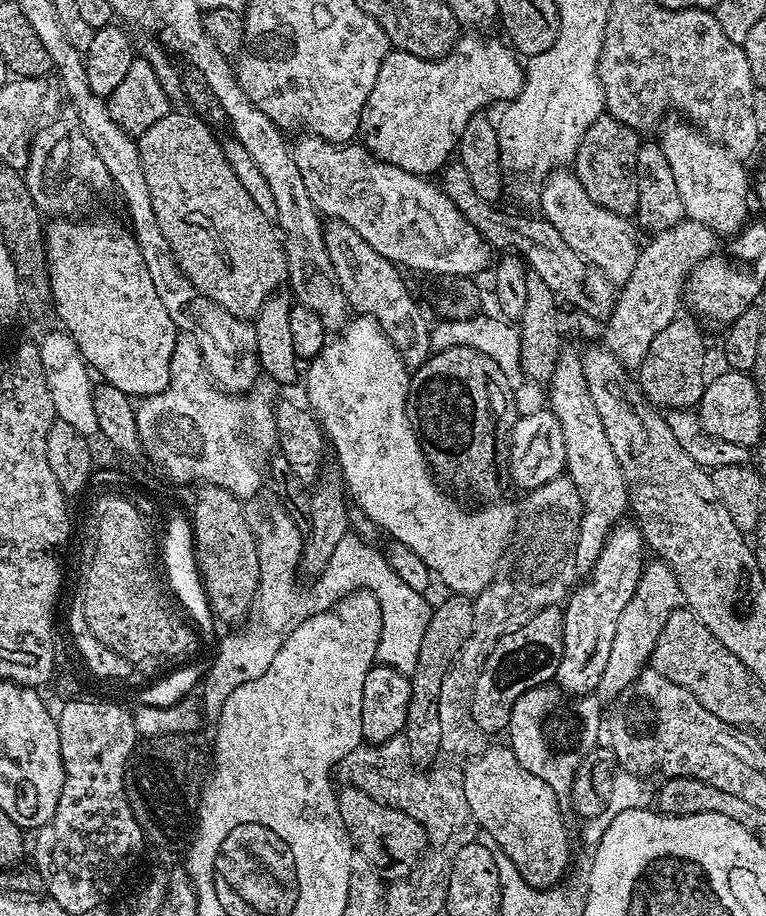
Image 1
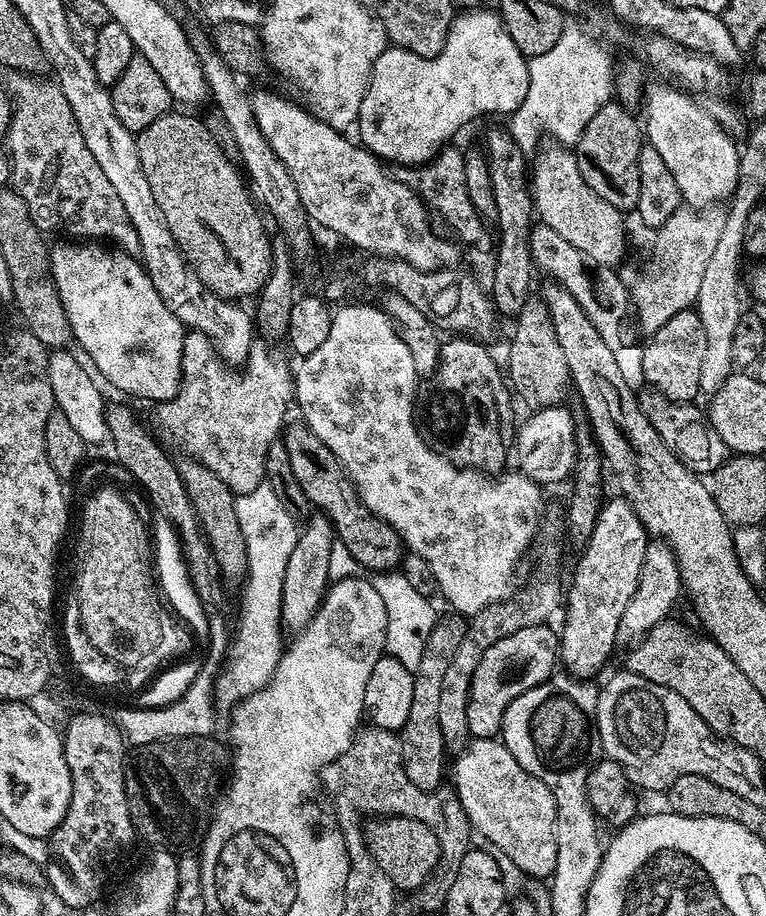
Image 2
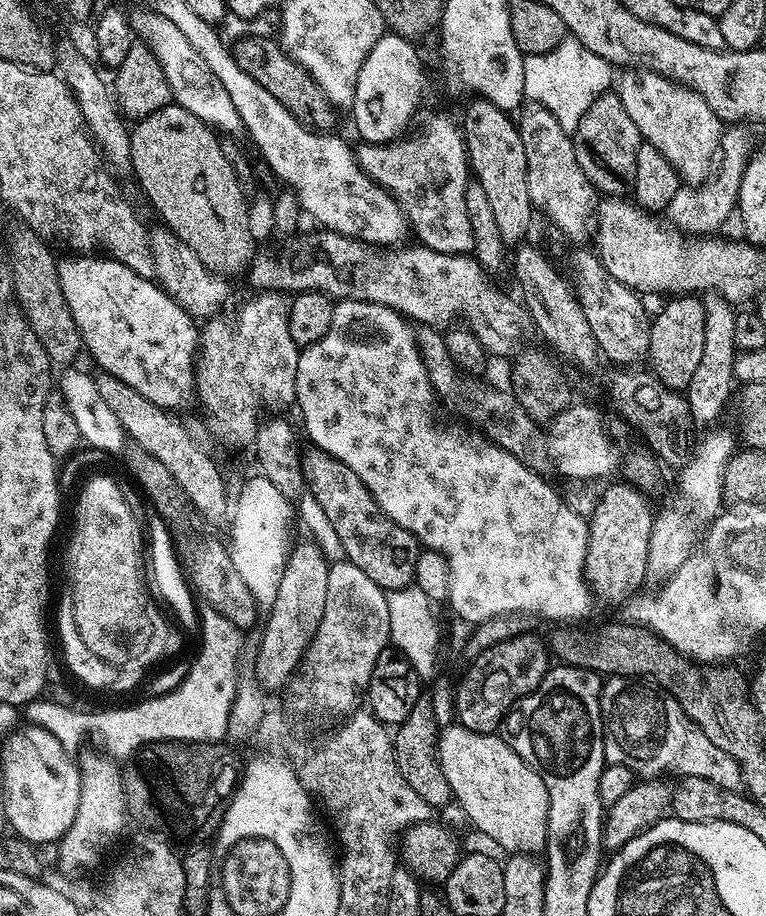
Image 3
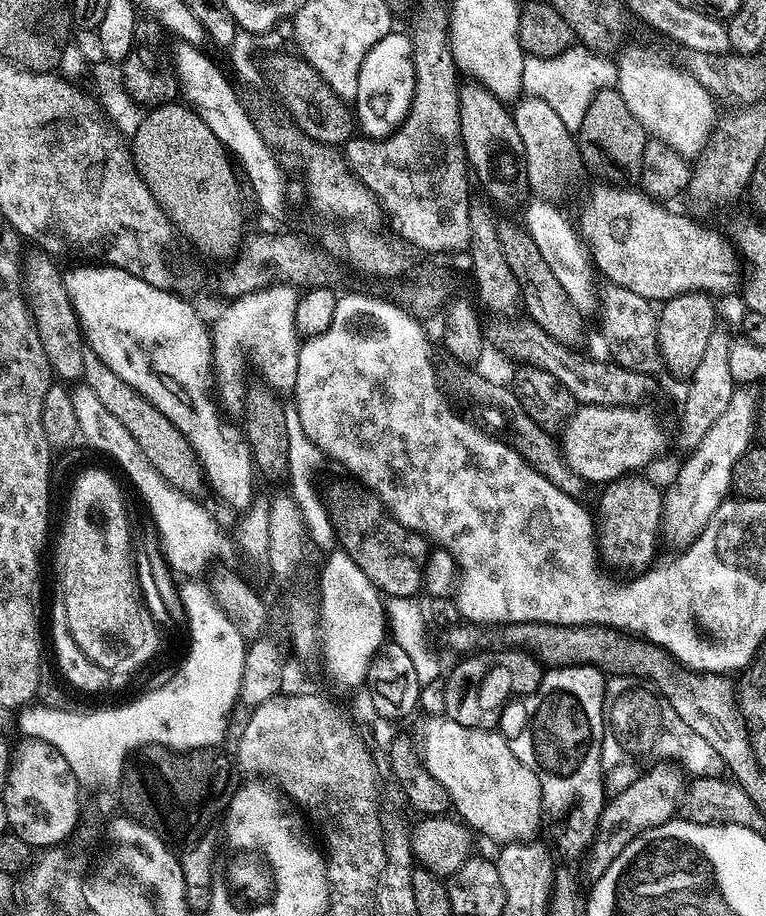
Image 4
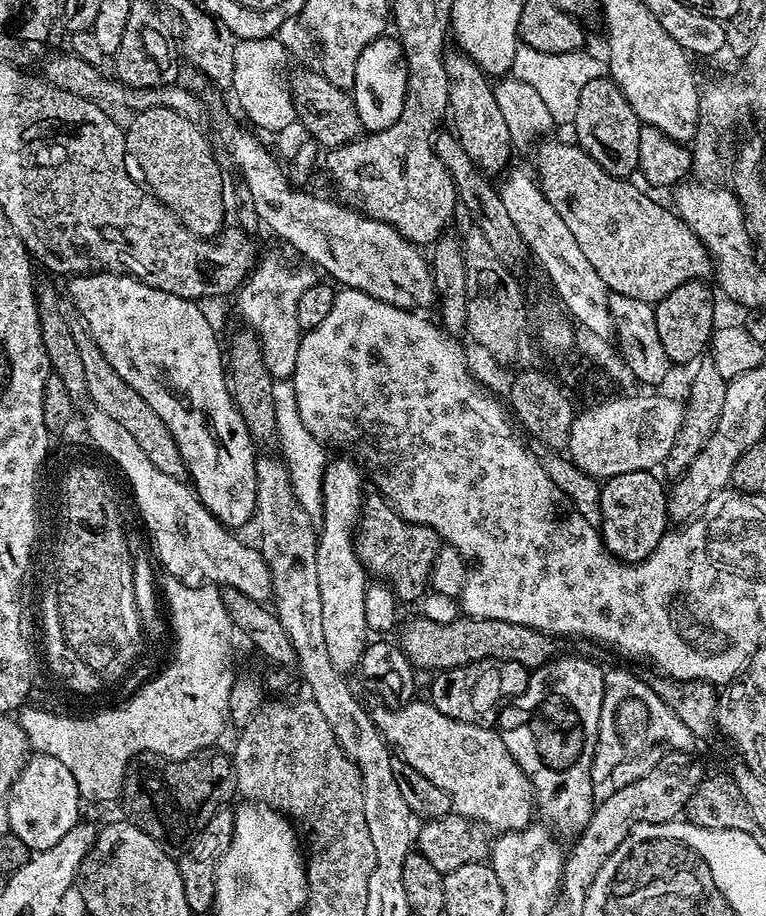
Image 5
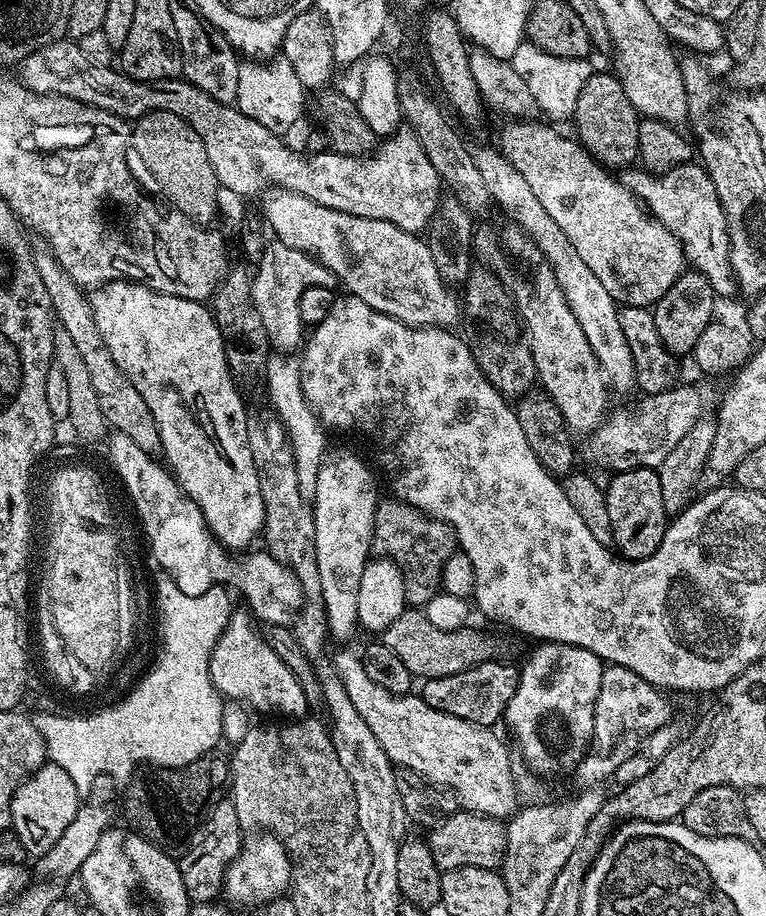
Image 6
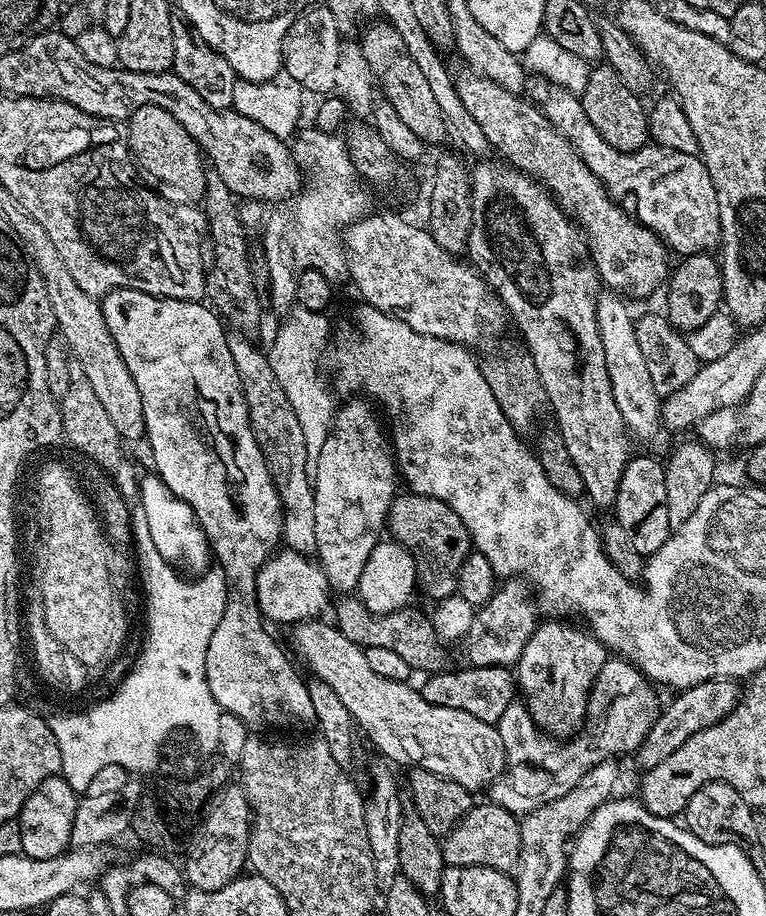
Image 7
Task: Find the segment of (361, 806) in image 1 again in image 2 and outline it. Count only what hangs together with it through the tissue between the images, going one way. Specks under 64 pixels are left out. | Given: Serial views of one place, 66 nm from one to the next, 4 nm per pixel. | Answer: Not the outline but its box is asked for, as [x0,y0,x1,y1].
[364,814,440,889]

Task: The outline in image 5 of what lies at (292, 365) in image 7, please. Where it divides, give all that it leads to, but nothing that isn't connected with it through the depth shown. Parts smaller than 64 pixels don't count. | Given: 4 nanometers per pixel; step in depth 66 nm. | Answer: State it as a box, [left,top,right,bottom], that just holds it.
[273,378,330,522]

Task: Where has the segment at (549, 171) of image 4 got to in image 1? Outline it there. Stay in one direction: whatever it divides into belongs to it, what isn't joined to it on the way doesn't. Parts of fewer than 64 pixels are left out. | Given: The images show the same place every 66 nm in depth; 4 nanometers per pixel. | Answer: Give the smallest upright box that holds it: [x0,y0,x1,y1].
[539,170,641,286]

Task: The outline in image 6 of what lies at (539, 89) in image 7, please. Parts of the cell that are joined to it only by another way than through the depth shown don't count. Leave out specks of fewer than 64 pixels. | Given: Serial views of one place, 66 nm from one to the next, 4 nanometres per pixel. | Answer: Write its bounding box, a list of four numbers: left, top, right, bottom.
[623,162,738,297]

